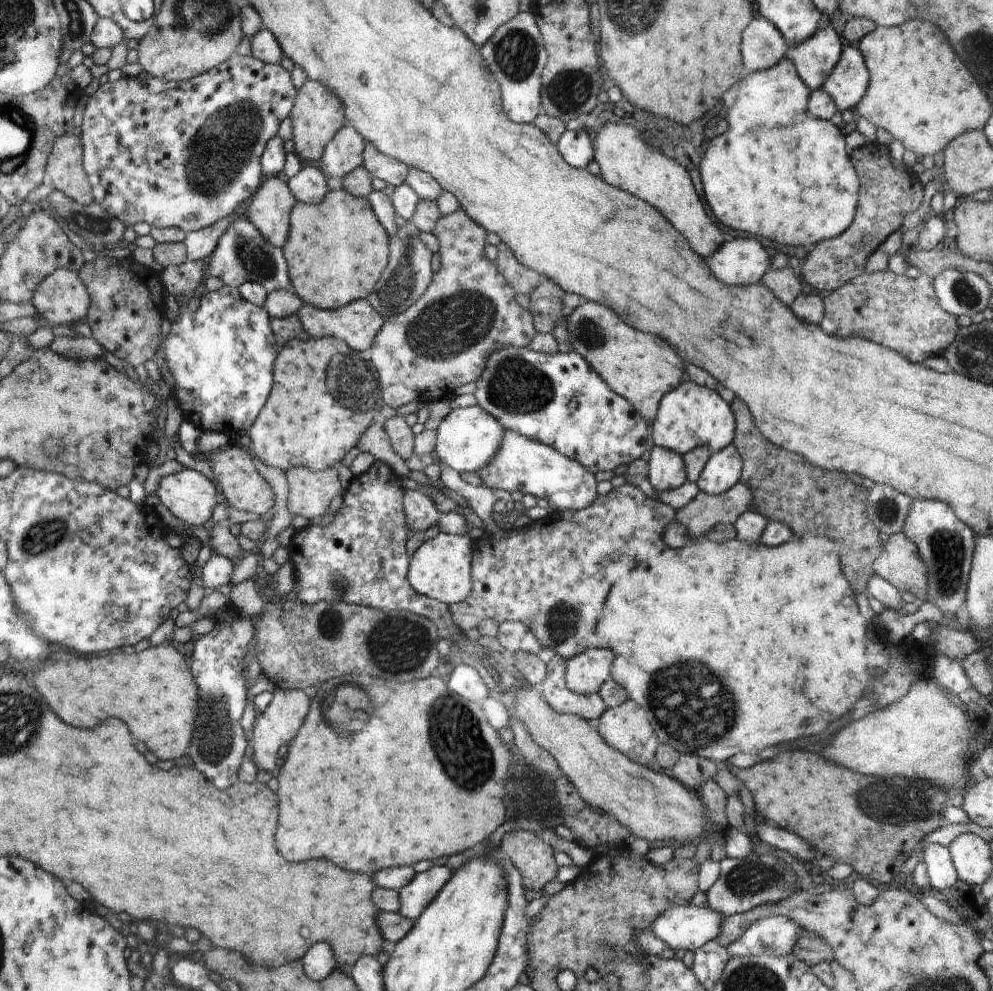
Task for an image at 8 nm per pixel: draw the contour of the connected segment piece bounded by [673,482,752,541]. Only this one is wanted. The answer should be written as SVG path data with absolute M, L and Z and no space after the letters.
M739 482L720 495L698 490L691 502L675 510L673 519L682 524L686 534L695 541L704 538L708 530L720 523L735 524L751 504L750 488Z

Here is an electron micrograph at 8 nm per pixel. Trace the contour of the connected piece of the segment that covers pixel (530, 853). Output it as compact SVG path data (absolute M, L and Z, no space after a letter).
M521 829L506 832L498 850L519 870L528 890L543 891L543 887L554 881L558 874L554 848L534 833Z

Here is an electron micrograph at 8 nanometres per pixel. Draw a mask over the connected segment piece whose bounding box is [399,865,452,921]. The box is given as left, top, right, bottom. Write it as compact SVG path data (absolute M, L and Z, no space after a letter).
M432 866L430 870L412 878L412 882L399 891L400 910L405 918L416 921L447 885L452 871L445 866Z

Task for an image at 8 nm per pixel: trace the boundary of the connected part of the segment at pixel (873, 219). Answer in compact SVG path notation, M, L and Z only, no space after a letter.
M878 141L848 154L860 180L854 220L840 236L816 243L814 250L808 252L803 259L802 270L798 270L799 276L802 276L807 284L820 291L832 292L865 272L866 262L872 252L875 252L888 236L898 231L902 220L920 206L924 195L924 185L918 178L908 174L904 169L905 165L892 166L887 148Z

